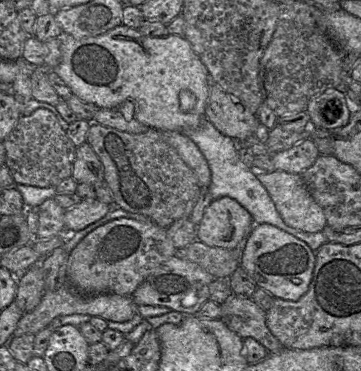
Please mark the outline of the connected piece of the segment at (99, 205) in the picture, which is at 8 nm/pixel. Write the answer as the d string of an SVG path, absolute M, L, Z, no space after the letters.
M96 199L82 200L77 206L65 212L65 232L76 232L100 220L114 205Z

